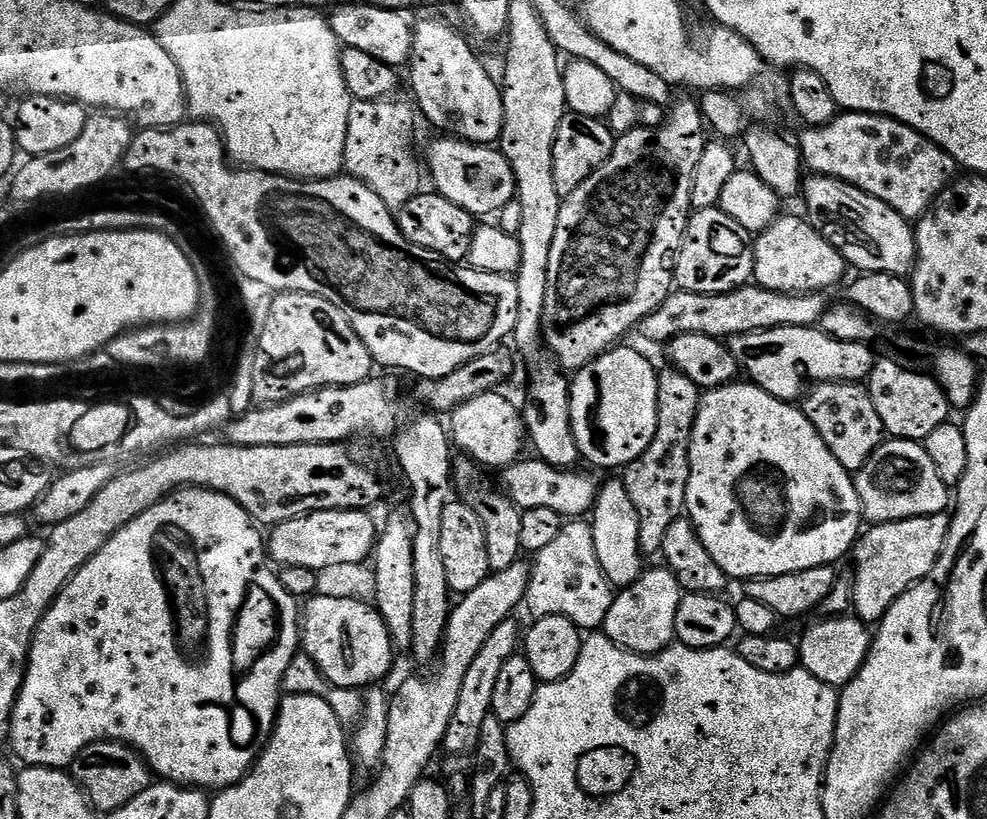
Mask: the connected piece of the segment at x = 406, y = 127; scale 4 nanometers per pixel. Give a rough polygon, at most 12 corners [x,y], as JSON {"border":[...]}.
{"border":[[353,100],[344,172],[393,210],[422,191],[418,116]]}

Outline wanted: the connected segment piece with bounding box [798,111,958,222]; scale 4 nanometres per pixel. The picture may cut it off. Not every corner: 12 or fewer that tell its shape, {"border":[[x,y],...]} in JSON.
{"border":[[891,116],[805,127],[809,173],[850,182],[910,222],[956,159]]}

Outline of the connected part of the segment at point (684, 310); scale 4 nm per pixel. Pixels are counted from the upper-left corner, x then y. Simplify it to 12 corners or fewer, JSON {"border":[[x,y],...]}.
{"border":[[674,290],[638,325],[652,344],[811,328],[820,294]]}

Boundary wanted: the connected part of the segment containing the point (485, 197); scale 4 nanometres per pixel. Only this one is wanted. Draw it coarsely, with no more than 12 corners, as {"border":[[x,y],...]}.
{"border":[[436,138],[426,172],[435,191],[474,218],[516,196],[504,153]]}

